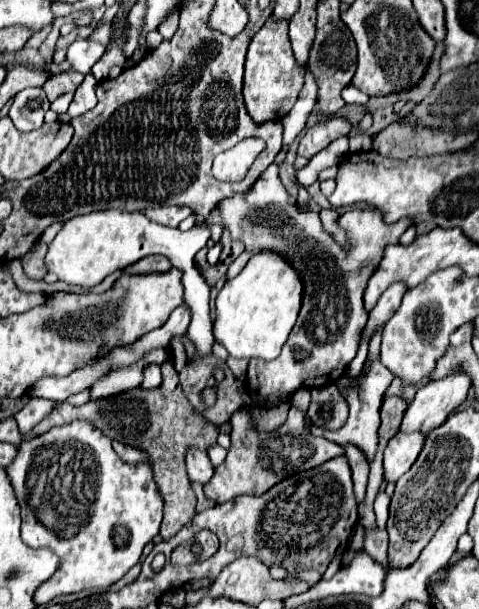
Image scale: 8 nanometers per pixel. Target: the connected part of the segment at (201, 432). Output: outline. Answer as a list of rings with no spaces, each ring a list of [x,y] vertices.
[[[166,361],[162,365],[162,385],[160,387],[128,389],[120,395],[88,401],[82,407],[72,407],[64,401],[64,403],[60,403],[60,407],[56,407],[56,411],[52,411],[44,421],[40,421],[30,433],[26,433],[26,439],[42,435],[48,429],[52,429],[54,425],[64,425],[74,419],[90,421],[106,437],[120,439],[122,443],[148,453],[148,461],[154,471],[154,481],[164,499],[164,521],[160,527],[160,535],[164,541],[172,539],[186,523],[192,521],[192,517],[196,515],[196,509],[194,509],[196,495],[192,491],[192,485],[190,485],[190,479],[186,473],[184,457],[186,457],[186,451],[194,443],[216,443],[218,427],[204,421],[204,417],[200,417],[200,413],[194,413],[194,409],[190,407],[188,399],[184,397],[184,393],[180,389],[176,369],[172,367],[170,361]]]

